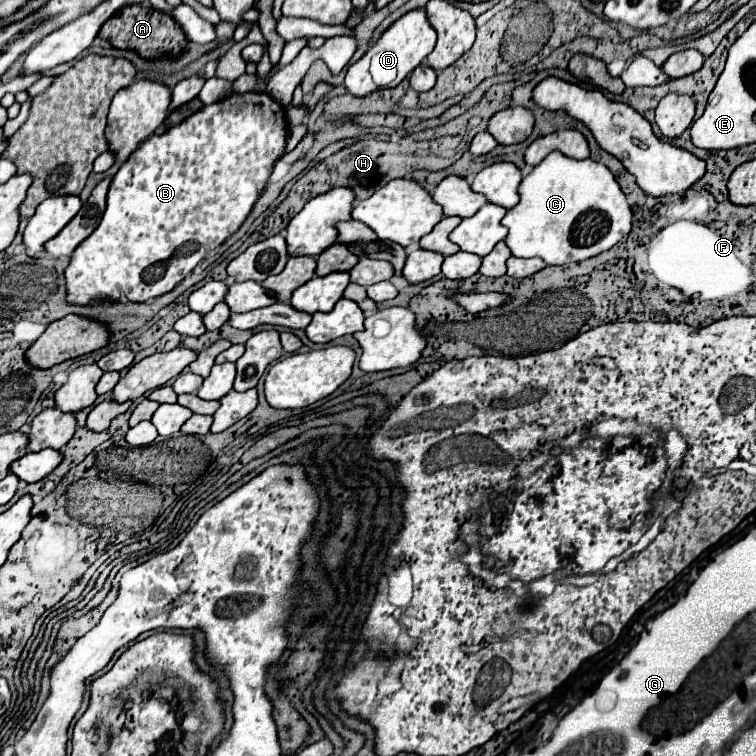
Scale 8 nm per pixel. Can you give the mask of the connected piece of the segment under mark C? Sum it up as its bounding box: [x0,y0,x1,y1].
[503,150,633,266]

